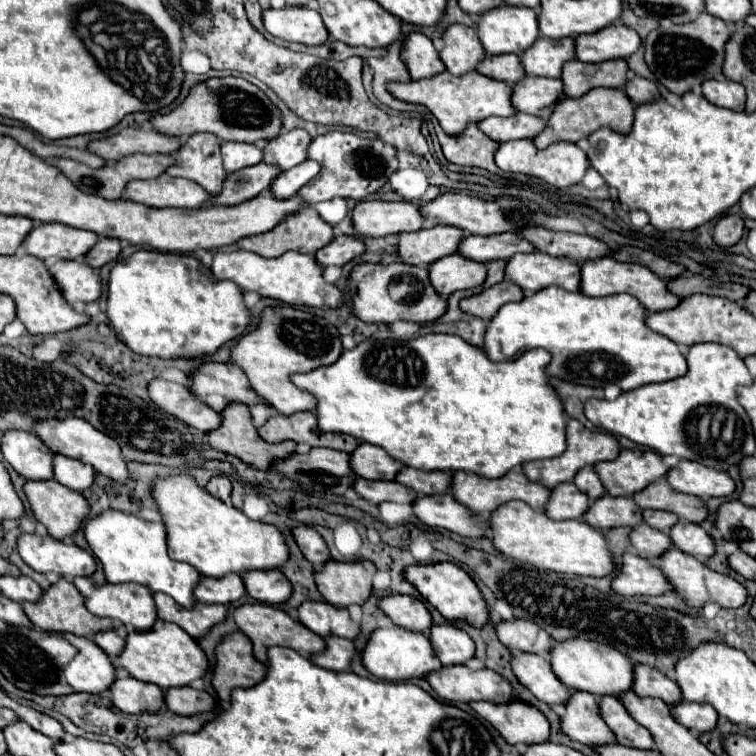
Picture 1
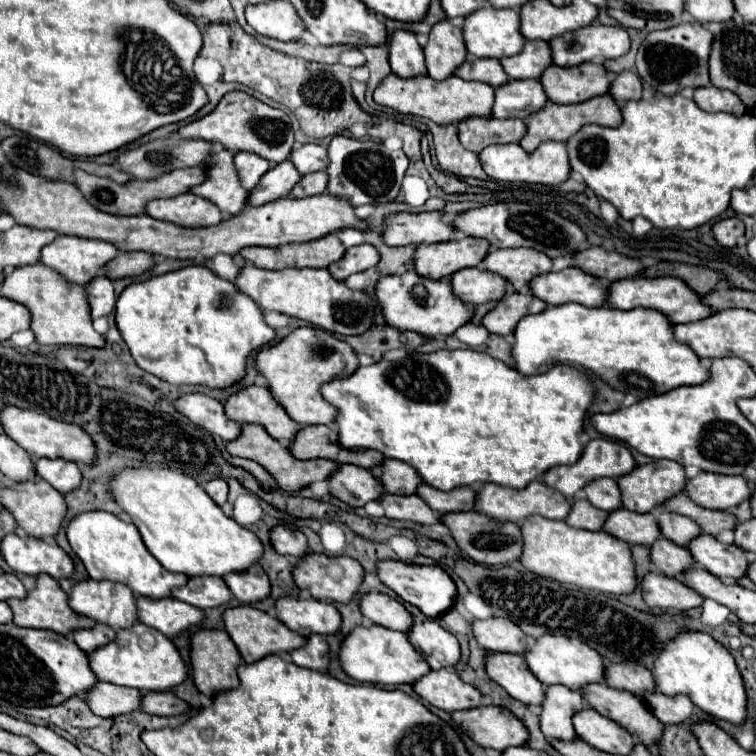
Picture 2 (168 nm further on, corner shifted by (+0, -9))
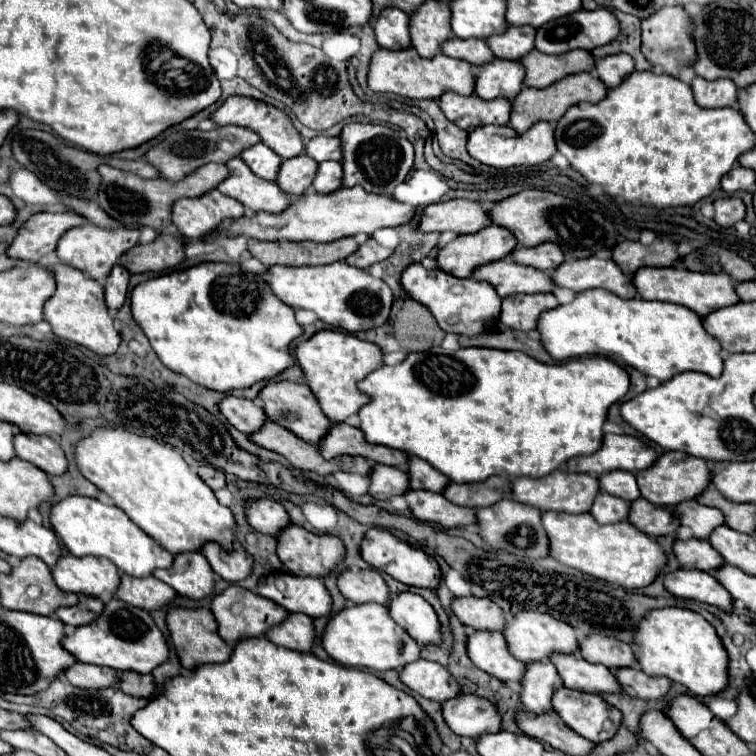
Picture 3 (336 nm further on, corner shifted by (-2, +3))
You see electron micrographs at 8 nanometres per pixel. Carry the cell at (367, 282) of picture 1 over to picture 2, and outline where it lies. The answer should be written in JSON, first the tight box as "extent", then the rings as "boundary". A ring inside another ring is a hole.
{"extent":[377,270,475,338],"boundary":[[[409,270],[401,276],[385,276],[381,284],[377,284],[377,300],[383,308],[385,320],[399,328],[399,330],[413,330],[423,336],[435,338],[435,336],[451,336],[459,326],[467,324],[473,314],[475,306],[469,302],[459,300],[453,294],[451,282],[445,280],[429,280],[421,278],[417,272]]]}

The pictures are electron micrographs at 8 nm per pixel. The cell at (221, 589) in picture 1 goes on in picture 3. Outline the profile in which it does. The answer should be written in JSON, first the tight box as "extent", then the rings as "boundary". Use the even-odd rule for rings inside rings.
{"extent":[153,552,215,600],"boundary":[[[185,552],[175,556],[175,562],[167,570],[159,570],[153,576],[175,588],[177,594],[201,600],[215,590],[215,572],[199,552]]]}

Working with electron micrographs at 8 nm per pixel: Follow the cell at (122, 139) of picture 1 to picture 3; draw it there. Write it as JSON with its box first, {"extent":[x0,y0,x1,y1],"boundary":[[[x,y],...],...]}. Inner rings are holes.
{"extent":[141,126,259,180],"boundary":[[[223,126],[223,128],[215,128],[211,132],[181,130],[181,132],[171,134],[167,140],[161,140],[151,150],[147,150],[141,160],[151,162],[163,178],[181,180],[187,172],[191,172],[191,170],[195,170],[203,164],[209,164],[209,162],[225,164],[229,158],[239,156],[243,148],[249,148],[255,142],[259,142],[259,136],[255,136],[255,132],[251,132],[247,128],[241,128],[241,126]]]}

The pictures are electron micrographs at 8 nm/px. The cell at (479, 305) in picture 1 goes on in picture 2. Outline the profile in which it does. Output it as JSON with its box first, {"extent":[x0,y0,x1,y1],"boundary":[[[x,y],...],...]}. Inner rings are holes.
{"extent":[483,294,547,336],"boundary":[[[509,294],[505,296],[505,300],[501,300],[495,310],[491,310],[485,318],[483,318],[483,326],[491,332],[491,334],[499,334],[499,336],[509,336],[515,332],[517,322],[523,316],[529,314],[537,314],[543,312],[547,308],[547,304],[543,300],[537,300],[535,296],[523,296],[523,294]]]}

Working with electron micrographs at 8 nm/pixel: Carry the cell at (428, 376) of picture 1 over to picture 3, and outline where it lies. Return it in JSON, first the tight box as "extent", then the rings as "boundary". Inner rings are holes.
{"extent":[357,346,629,482],"boundary":[[[435,346],[427,352],[413,352],[407,354],[407,358],[395,366],[379,366],[377,370],[369,372],[363,380],[359,380],[357,388],[369,398],[369,402],[359,410],[359,428],[371,440],[373,444],[383,444],[389,448],[399,448],[411,456],[427,460],[433,468],[443,472],[449,480],[455,482],[479,482],[485,480],[493,474],[497,476],[507,476],[507,478],[517,478],[517,476],[529,476],[529,478],[541,478],[547,476],[549,472],[557,470],[561,464],[565,464],[573,456],[587,456],[599,450],[601,438],[603,438],[603,422],[607,418],[607,410],[613,402],[621,400],[629,388],[629,376],[623,368],[619,368],[615,362],[607,358],[597,358],[597,356],[583,356],[575,358],[563,364],[543,364],[537,362],[535,358],[523,354],[523,352],[509,352],[509,350],[495,350],[495,348],[459,348],[455,352],[449,352],[441,346]]]}

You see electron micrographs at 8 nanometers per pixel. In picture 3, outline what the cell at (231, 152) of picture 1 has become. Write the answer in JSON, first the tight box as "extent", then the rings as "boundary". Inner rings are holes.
{"extent":[241,142,281,180],"boundary":[[[257,142],[251,148],[245,148],[241,152],[241,158],[247,162],[247,166],[265,180],[275,180],[277,178],[277,170],[281,166],[281,158],[271,152],[271,148],[267,148],[265,144]]]}

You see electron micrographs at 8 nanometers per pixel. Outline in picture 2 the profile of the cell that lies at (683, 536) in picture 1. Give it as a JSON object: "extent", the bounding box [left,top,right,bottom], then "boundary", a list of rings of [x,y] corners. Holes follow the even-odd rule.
{"extent":[687,534,749,582],"boundary":[[[701,534],[687,548],[691,550],[695,562],[725,582],[737,582],[747,574],[749,562],[745,552],[735,544],[723,544],[715,536]]]}

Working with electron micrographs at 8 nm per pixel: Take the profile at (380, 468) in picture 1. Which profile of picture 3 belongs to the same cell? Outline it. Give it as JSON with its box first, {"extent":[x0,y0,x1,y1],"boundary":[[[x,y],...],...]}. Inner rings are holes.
{"extent":[407,456,449,492],"boundary":[[[409,456],[407,460],[407,474],[409,474],[409,488],[421,488],[431,492],[443,492],[449,478],[443,476],[439,470],[435,470],[431,464],[417,456]]]}

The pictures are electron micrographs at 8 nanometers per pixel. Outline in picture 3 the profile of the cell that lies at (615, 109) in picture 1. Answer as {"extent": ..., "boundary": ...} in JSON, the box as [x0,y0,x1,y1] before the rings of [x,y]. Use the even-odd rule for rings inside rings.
{"extent":[511,74,607,134],"boundary":[[[577,74],[577,76],[567,76],[565,80],[559,80],[559,84],[553,84],[551,88],[523,88],[519,92],[519,96],[513,100],[513,112],[511,112],[511,126],[515,128],[515,132],[523,134],[527,132],[535,122],[551,122],[555,124],[555,120],[559,120],[559,116],[563,116],[563,112],[571,106],[575,106],[577,102],[601,102],[607,96],[607,86],[595,76],[595,74]]]}

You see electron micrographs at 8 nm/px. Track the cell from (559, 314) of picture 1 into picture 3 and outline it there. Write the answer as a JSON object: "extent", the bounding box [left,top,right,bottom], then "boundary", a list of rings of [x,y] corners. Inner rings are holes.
{"extent":[537,290,723,382],"boundary":[[[583,290],[571,304],[541,312],[537,332],[543,348],[555,360],[605,356],[645,376],[655,376],[659,382],[667,382],[673,374],[687,370],[709,376],[723,372],[719,342],[703,330],[701,318],[695,312],[671,302],[651,302],[643,298],[623,300],[607,290]]]}

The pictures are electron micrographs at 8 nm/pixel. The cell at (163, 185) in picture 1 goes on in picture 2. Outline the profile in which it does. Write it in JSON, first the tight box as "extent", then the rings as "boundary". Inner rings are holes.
{"extent":[147,194,223,228],"boundary":[[[195,194],[175,196],[169,200],[153,200],[147,204],[147,214],[155,220],[171,222],[183,228],[205,228],[223,220],[221,210],[213,202]]]}

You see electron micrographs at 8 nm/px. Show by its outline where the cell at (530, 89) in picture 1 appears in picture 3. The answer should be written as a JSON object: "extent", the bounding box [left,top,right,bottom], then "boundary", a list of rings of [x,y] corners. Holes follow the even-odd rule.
{"extent":[475,60,525,100],"boundary":[[[493,60],[477,68],[475,92],[483,100],[507,98],[513,100],[525,86],[525,68],[519,62],[511,60]]]}

